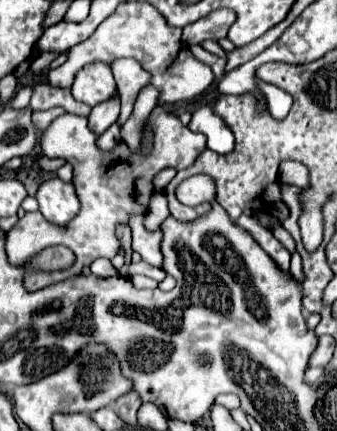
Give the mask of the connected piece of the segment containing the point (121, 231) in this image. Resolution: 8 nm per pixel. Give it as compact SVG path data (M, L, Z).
M120 224L117 228L117 235L120 237L123 250L125 252L125 261L126 263L130 263L132 260L132 238L131 238L131 229L128 225Z

